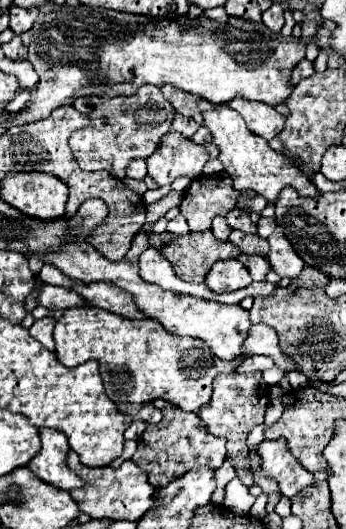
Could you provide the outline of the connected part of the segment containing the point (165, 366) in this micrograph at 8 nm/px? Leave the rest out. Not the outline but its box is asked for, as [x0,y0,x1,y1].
[54,306,296,412]

